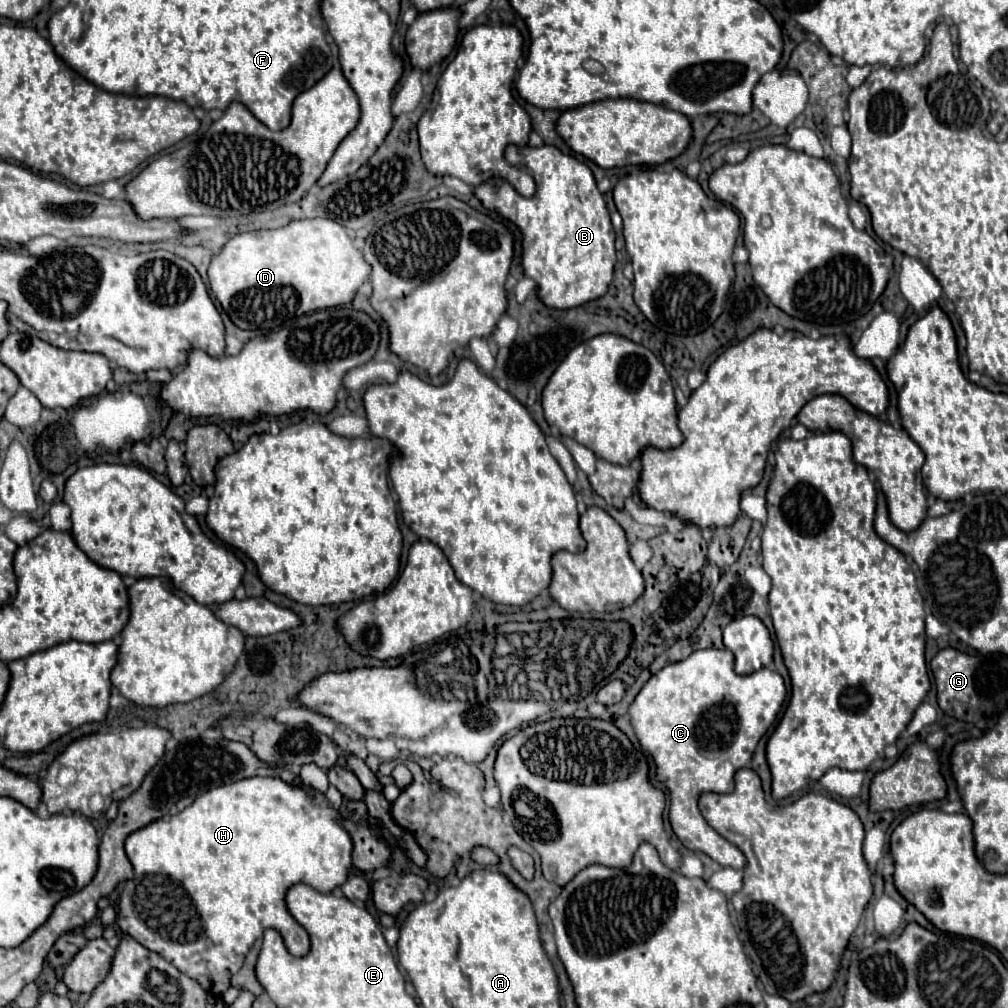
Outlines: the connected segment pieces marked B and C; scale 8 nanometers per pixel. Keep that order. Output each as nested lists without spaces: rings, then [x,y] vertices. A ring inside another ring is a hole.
[[[552,145],[508,147],[504,157],[514,167],[532,169],[536,181],[532,199],[520,197],[500,177],[478,185],[474,195],[486,209],[496,211],[504,221],[522,231],[524,275],[536,281],[540,301],[552,309],[572,309],[602,297],[612,283],[616,249],[606,201],[596,187],[590,167]]]
[[[698,649],[682,661],[668,663],[658,673],[652,673],[644,687],[638,691],[628,707],[632,729],[640,741],[640,747],[652,755],[656,765],[656,779],[670,791],[670,825],[682,845],[690,851],[702,851],[724,867],[742,869],[746,863],[744,853],[716,833],[698,811],[698,795],[702,791],[730,793],[734,789],[734,773],[750,763],[760,737],[772,727],[776,715],[784,703],[786,687],[782,677],[772,669],[760,669],[750,675],[734,673],[734,657],[728,649]],[[714,747],[714,759],[708,755]]]

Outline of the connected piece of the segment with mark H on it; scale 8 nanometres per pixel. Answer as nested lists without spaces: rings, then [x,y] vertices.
[[[250,777],[198,795],[192,805],[174,817],[152,821],[128,835],[126,855],[134,867],[134,877],[124,881],[120,895],[120,929],[146,949],[166,957],[214,997],[220,997],[230,987],[230,977],[242,967],[248,949],[268,927],[282,935],[292,955],[306,955],[310,951],[308,933],[288,913],[284,893],[294,883],[306,883],[330,893],[348,879],[352,841],[336,817],[338,811],[328,807],[322,793],[316,791],[310,797],[304,789],[276,777]]]

